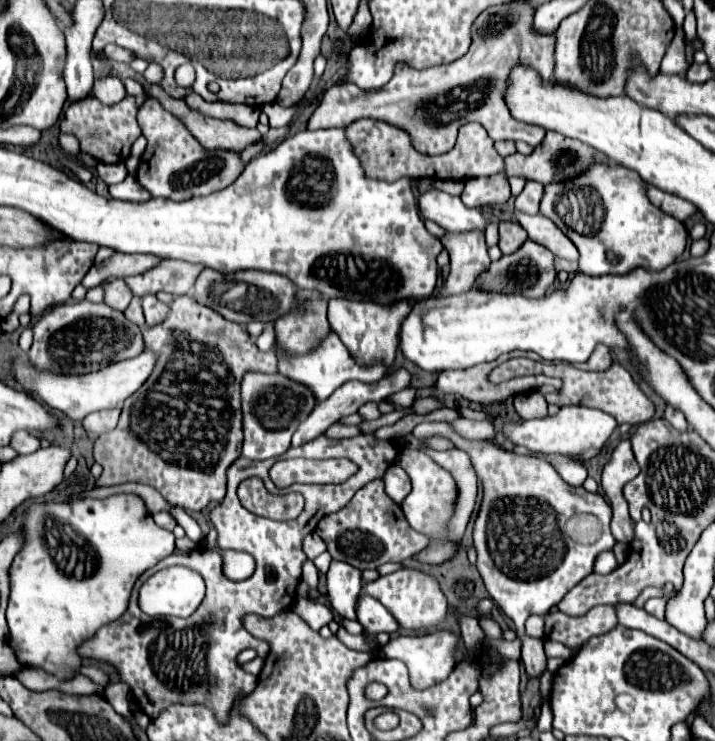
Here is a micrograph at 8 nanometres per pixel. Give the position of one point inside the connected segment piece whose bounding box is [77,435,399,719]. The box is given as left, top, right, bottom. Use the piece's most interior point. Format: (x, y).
(166, 660)

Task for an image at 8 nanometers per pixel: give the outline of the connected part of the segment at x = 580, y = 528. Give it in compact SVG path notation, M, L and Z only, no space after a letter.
M447 421L419 423L413 429L413 437L443 437L471 457L483 483L483 501L473 527L477 569L493 601L517 627L525 673L531 679L541 677L547 669L544 643L525 634L525 619L529 615L545 615L555 607L571 587L593 571L595 557L615 545L609 529L609 503L601 493L567 485L543 459L509 453L487 439L465 439Z

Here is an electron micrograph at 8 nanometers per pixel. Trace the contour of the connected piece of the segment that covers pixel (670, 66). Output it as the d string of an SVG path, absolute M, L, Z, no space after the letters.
M677 31L675 33L675 39L671 41L671 45L667 47L667 53L661 61L661 73L669 73L669 75L685 75L687 69L691 67L691 63L687 61L687 55L685 55L685 45L683 45L683 39L681 39L681 33Z

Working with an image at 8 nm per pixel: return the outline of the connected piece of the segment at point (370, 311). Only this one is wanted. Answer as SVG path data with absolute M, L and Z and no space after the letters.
M337 297L329 301L329 323L331 323L331 329L349 347L349 351L359 363L385 361L391 367L397 355L397 333L399 333L401 321L409 311L411 311L409 301L381 305L373 301L351 301L351 299Z

